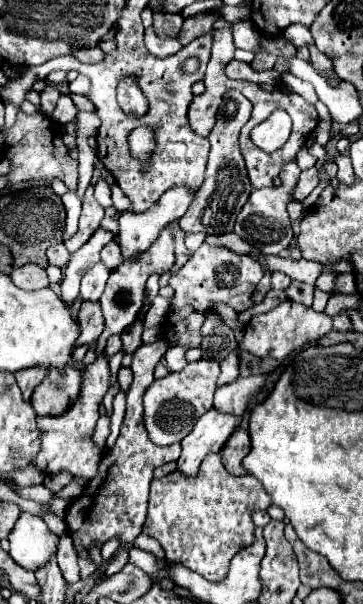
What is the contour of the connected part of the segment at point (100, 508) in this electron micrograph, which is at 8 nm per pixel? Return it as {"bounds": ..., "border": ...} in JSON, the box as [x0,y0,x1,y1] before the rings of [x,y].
{"bounds":[67,340,181,550],"border":[[[157,340],[153,344],[143,344],[135,350],[131,370],[133,370],[133,384],[127,392],[127,412],[125,420],[121,424],[119,438],[115,446],[105,452],[99,474],[93,478],[85,490],[83,496],[71,502],[71,508],[67,512],[67,526],[69,534],[77,548],[89,550],[93,542],[105,544],[109,538],[119,536],[123,542],[133,542],[141,534],[141,524],[145,522],[145,508],[149,498],[149,484],[153,480],[153,470],[161,464],[175,462],[181,454],[181,446],[157,446],[149,440],[147,430],[143,426],[143,394],[151,386],[155,366],[161,362],[165,350],[169,344],[165,340]]]}

